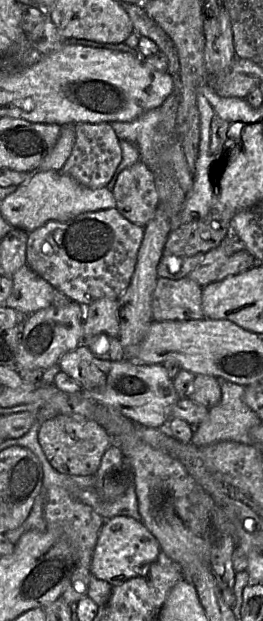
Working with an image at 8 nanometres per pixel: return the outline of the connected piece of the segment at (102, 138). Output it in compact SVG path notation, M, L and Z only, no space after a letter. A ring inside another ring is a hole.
M106 122L79 123L75 124L75 133L76 138L71 155L61 172L91 189L107 187L122 160L120 140L115 131Z

